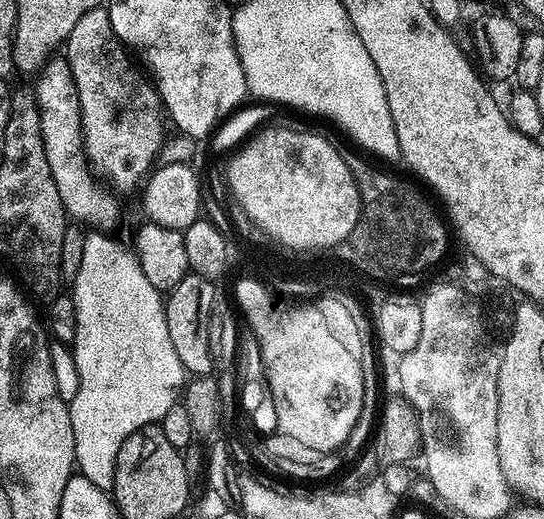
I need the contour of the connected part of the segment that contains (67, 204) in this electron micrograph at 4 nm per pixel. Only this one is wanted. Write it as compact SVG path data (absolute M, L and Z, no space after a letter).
M55 58L41 68L38 77L32 103L37 107L40 117L48 169L52 169L52 181L56 181L56 189L60 189L60 201L67 216L75 224L85 225L87 228L90 226L95 232L113 232L113 227L118 223L118 199L102 188L101 181L94 176L94 171L90 168L91 160L87 156L86 145L82 142L82 114L78 90L70 66L66 64L65 58Z

